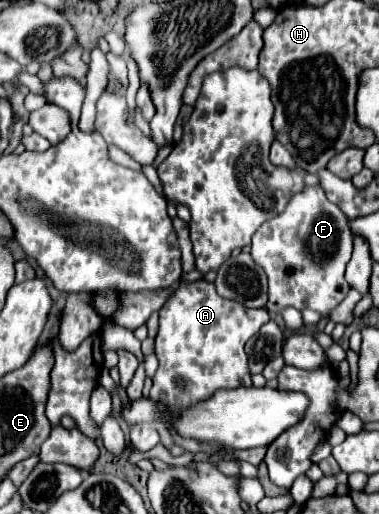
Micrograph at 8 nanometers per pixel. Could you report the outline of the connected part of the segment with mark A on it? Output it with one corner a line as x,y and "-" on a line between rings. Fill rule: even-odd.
181,280
159,310
159,334
155,338
159,368
153,376
151,398
171,404
173,410
181,410
211,398
221,388
251,386
243,346
265,322
269,322
265,308
243,308
237,302
225,300
207,280

